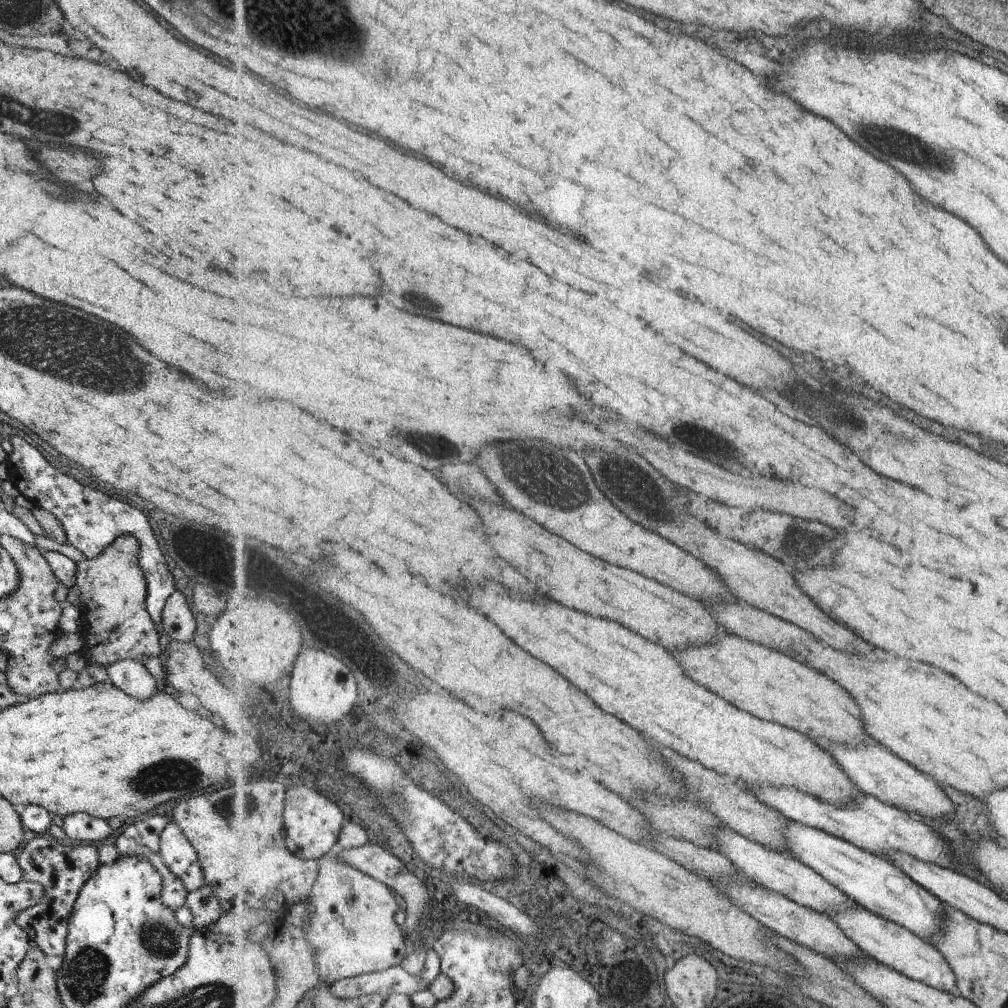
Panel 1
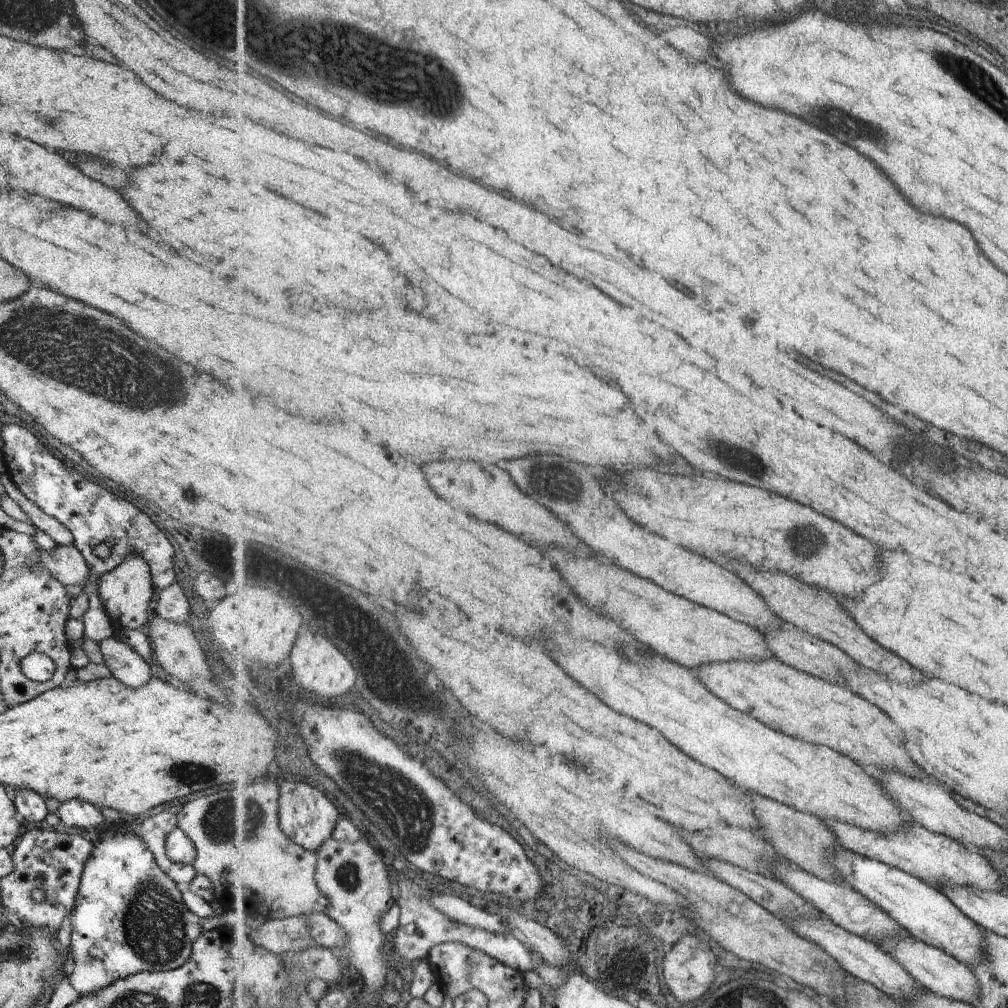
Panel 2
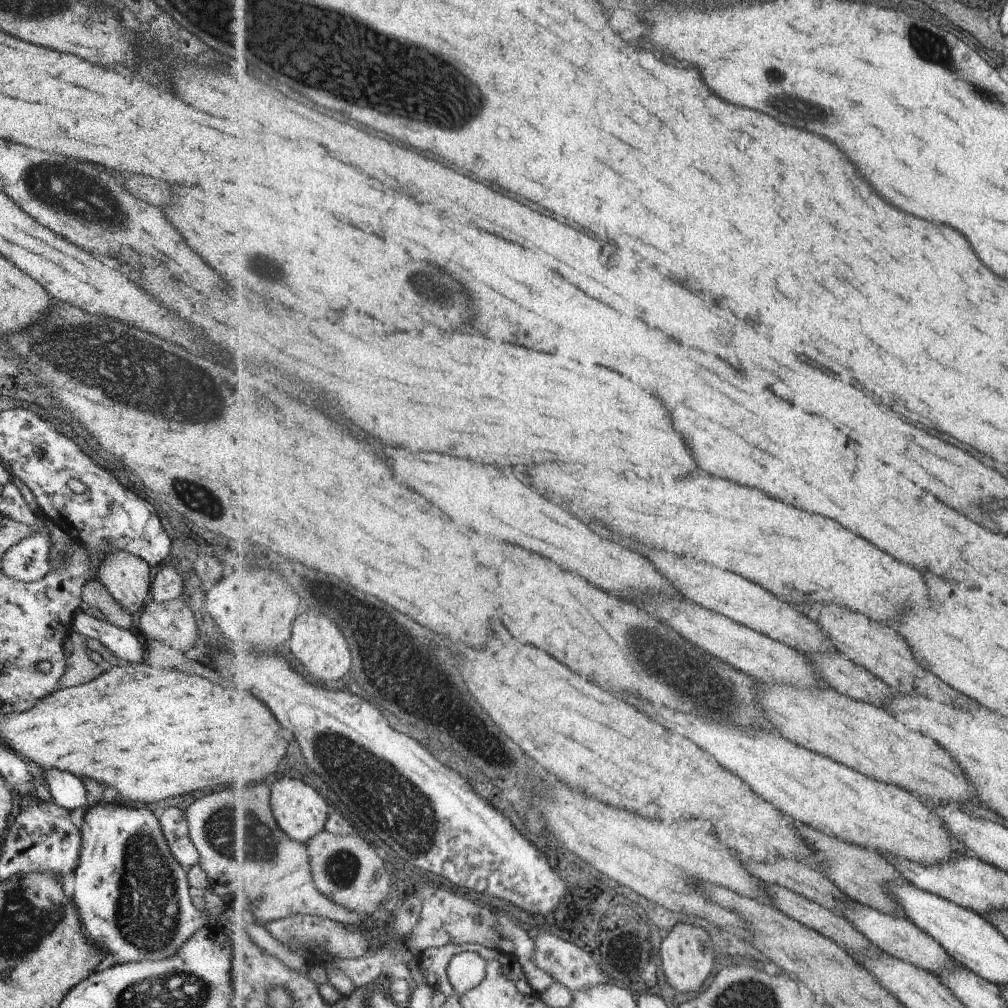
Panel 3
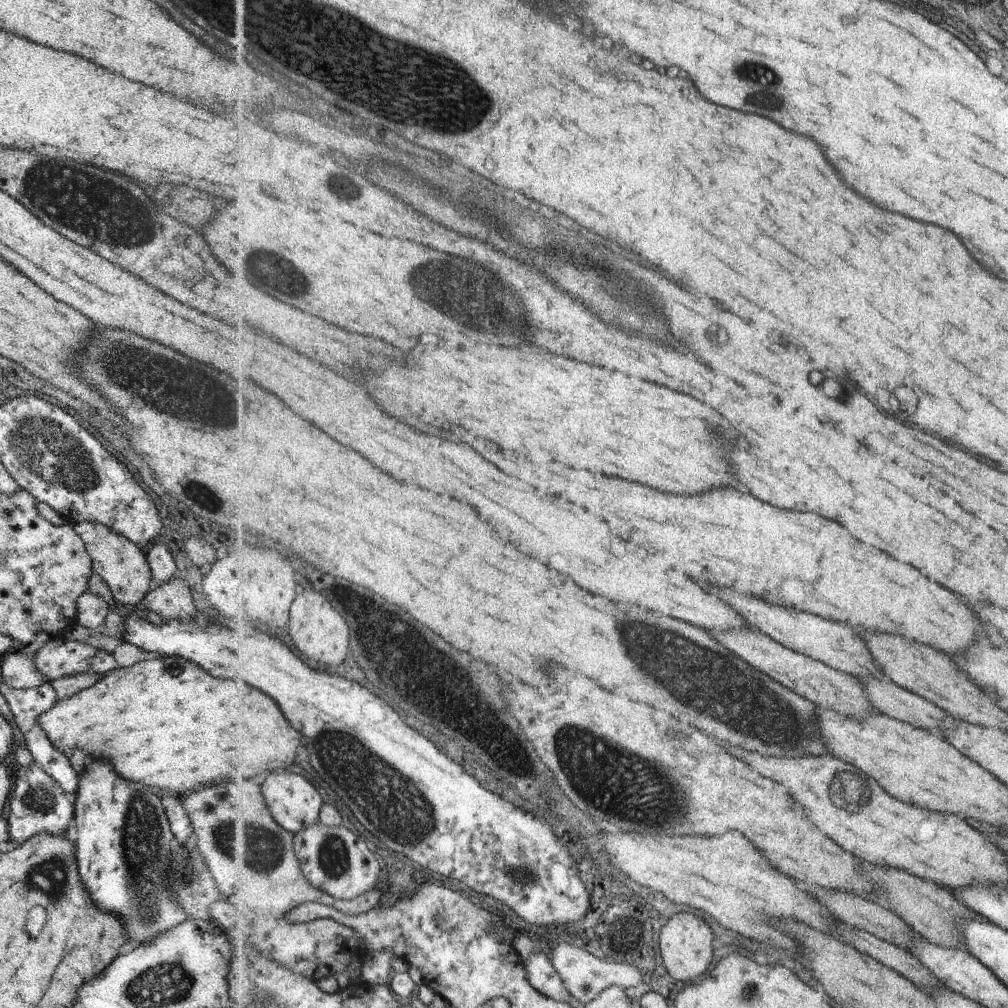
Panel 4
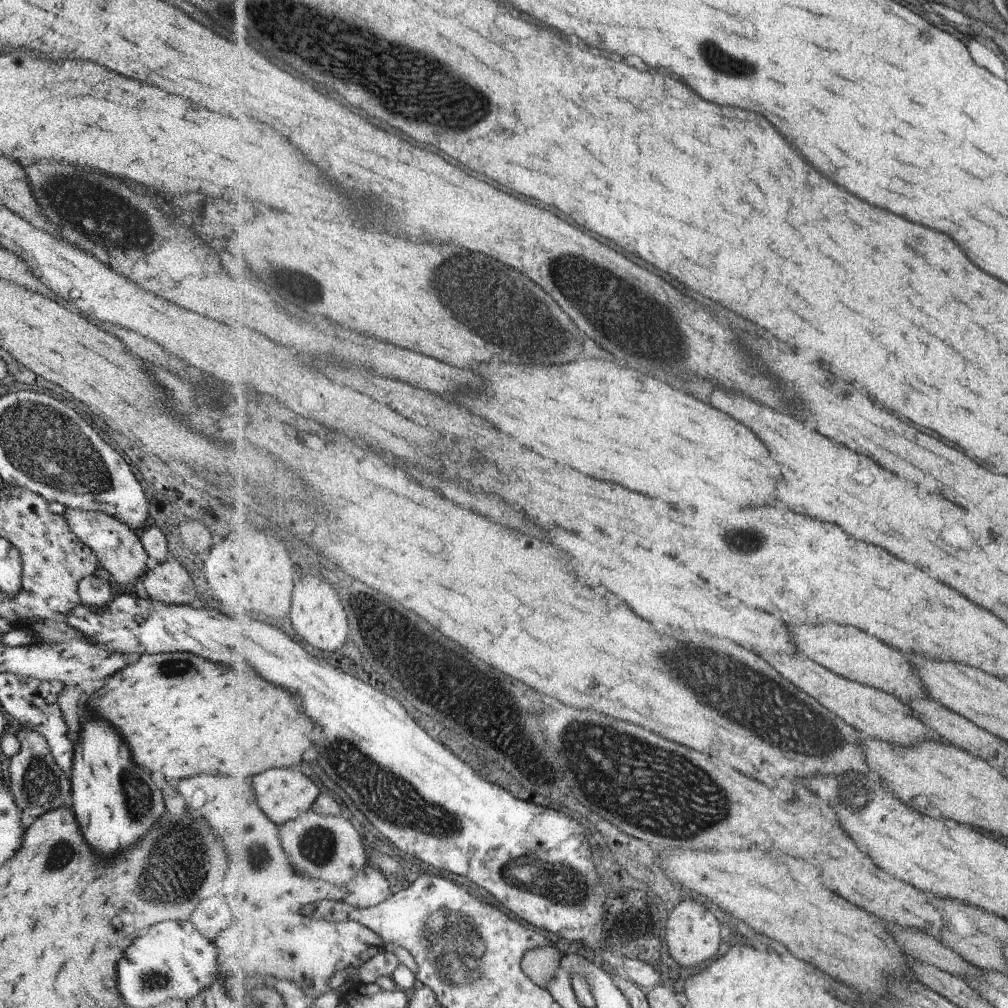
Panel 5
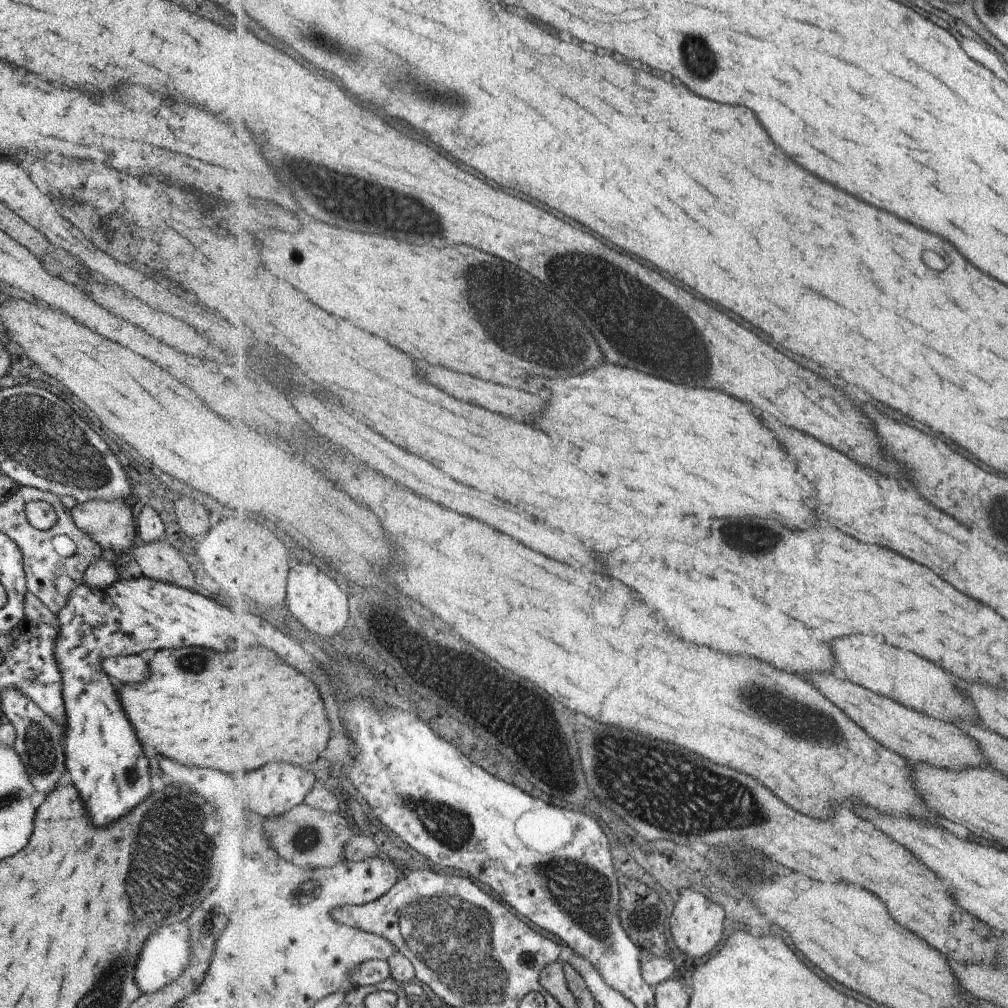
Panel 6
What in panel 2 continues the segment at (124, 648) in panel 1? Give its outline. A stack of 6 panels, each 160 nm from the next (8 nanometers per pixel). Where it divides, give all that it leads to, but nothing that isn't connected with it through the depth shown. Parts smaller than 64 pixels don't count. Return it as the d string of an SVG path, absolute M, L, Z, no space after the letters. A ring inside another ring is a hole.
M56 545L49 552L39 549L39 558L43 560L47 572L63 587L73 585L83 588L87 584L89 566L72 545ZM131 552L115 568L101 574L97 578L95 592L97 592L102 603L101 606L112 624L117 624L117 626L120 624L125 630L144 632L145 626L147 626L147 612L151 608L154 596L148 565L139 556L139 552Z

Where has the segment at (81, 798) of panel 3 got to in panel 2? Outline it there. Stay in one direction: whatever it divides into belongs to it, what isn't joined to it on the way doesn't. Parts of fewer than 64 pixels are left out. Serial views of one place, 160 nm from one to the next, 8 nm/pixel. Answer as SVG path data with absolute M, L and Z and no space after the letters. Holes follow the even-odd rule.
M77 798L59 804L56 815L59 821L68 828L82 828L82 830L94 828L101 831L105 823L95 807Z

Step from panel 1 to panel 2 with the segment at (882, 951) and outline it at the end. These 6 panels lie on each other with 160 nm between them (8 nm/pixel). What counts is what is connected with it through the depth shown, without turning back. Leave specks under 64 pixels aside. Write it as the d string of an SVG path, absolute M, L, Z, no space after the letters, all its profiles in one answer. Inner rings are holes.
M911 935L901 936L901 938L885 938L877 944L887 954L891 954L917 982L921 982L926 990L966 1004L976 1006L979 1002L979 981L973 974L973 970L942 949L930 946Z

